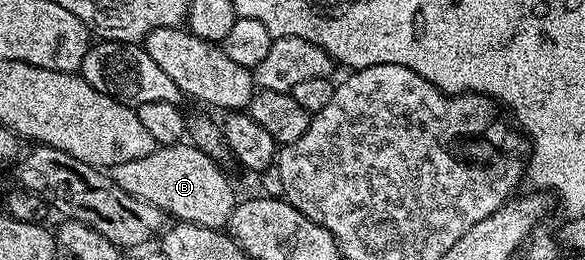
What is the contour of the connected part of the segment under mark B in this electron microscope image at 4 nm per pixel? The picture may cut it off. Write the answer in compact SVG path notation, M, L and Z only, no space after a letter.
M183 142L158 146L144 158L120 162L120 166L109 169L108 175L120 190L156 206L175 221L222 230L229 225L236 195L229 178L218 168L199 148Z

